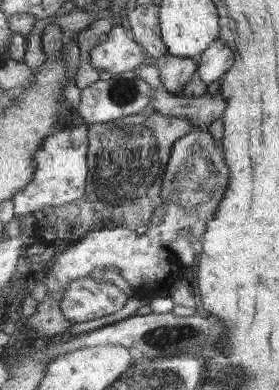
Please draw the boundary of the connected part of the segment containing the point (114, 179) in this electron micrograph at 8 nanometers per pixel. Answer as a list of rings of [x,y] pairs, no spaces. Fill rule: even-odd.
[[[158,111],[153,113],[142,112],[123,116],[114,121],[89,125],[88,166],[91,168],[91,177],[87,181],[86,194],[67,205],[49,206],[33,213],[32,216],[36,218],[38,224],[37,229],[52,228],[56,231],[56,238],[75,242],[108,222],[114,225],[122,224],[129,229],[145,229],[154,216],[154,210],[164,202],[163,174],[171,159],[176,141],[192,131],[194,131],[194,125],[192,125],[190,119],[162,115]]]

